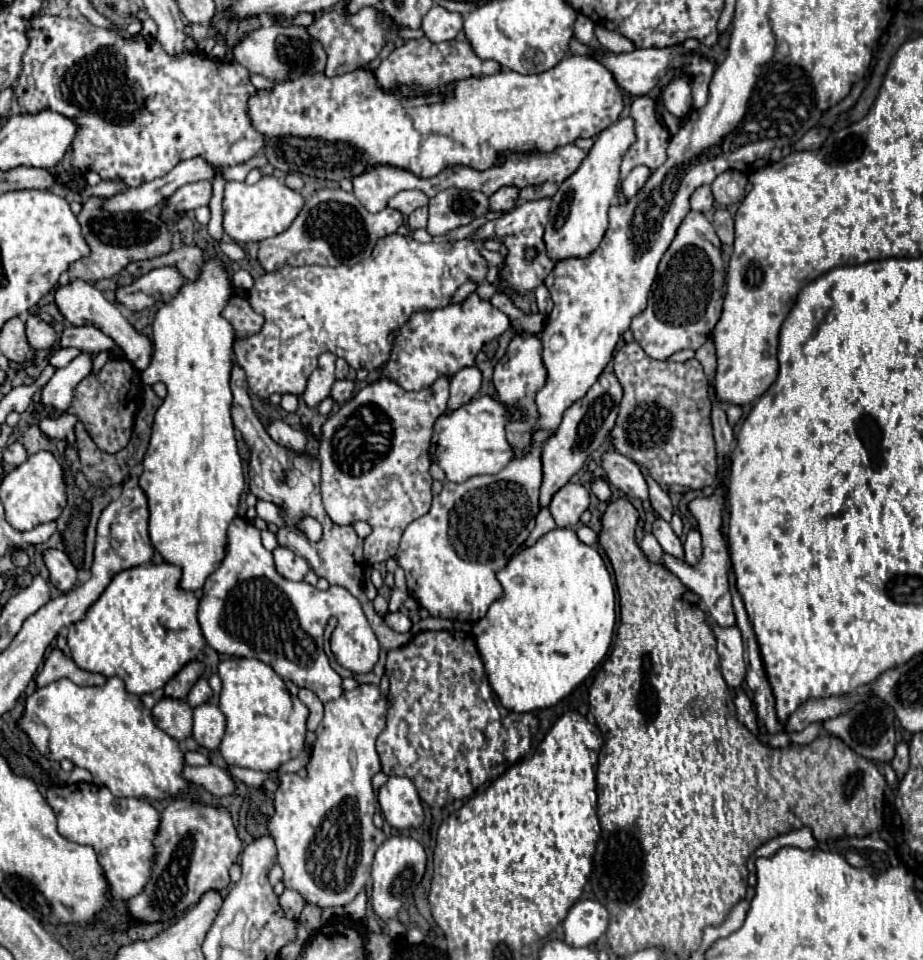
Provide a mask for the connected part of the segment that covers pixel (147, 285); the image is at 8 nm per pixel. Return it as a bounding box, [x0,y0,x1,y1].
[116,266,184,312]

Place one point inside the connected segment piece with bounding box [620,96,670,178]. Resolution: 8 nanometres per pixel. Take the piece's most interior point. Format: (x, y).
(652, 138)

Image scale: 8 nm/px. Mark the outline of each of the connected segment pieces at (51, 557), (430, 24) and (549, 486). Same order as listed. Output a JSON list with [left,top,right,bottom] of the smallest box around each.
[[44,550,76,592],[422,6,464,42],[540,372,622,506]]

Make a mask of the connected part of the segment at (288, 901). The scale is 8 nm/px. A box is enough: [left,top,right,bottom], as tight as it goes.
[280,890,304,920]

